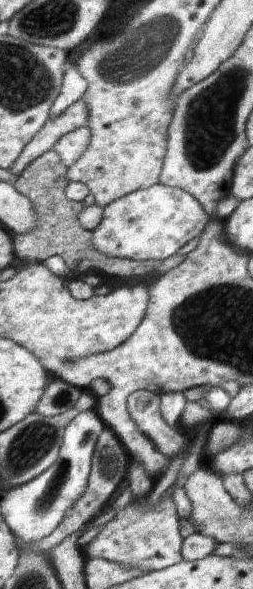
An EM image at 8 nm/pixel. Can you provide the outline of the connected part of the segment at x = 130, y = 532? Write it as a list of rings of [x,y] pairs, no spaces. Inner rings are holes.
[[[148,498],[134,500],[125,508],[116,509],[103,519],[103,530],[89,542],[84,552],[86,559],[105,558],[116,564],[146,569],[147,572],[165,569],[183,560],[181,546],[183,538],[179,533],[179,517],[171,498],[158,501],[154,506],[146,506]]]

